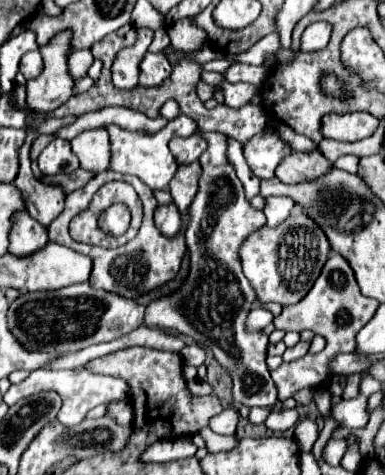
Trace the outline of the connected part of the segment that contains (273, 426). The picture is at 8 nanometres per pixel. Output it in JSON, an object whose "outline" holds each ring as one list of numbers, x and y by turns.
{"outline":[[278,409,270,413,265,421,265,425,268,429,275,433,285,432,286,430,295,426,298,421,298,411,293,409]]}

